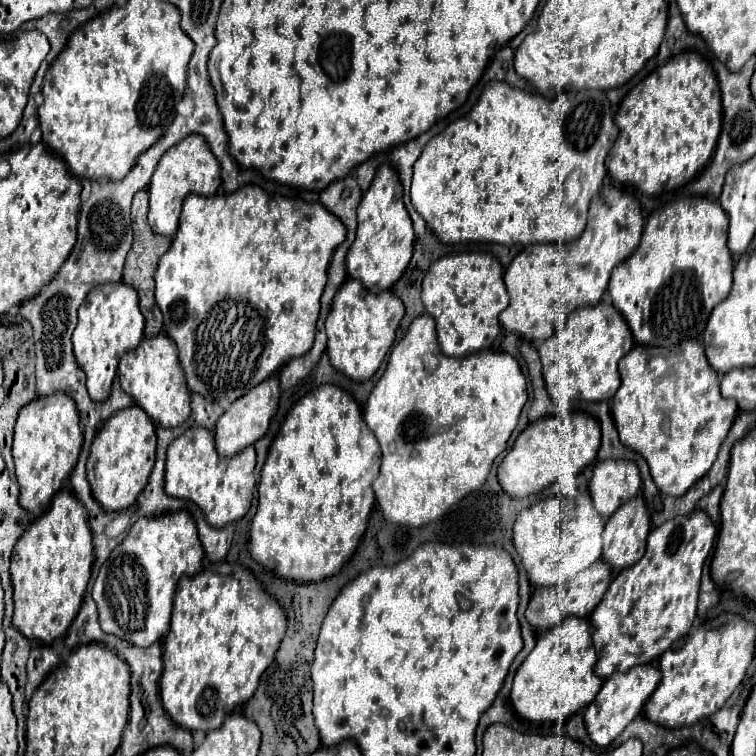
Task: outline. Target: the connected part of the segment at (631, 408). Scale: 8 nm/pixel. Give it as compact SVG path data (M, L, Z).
M686 340L674 350L634 346L618 364L620 388L614 396L612 416L620 442L638 452L650 466L660 492L684 496L714 464L738 408L734 400L722 398L718 376L706 360L698 340Z

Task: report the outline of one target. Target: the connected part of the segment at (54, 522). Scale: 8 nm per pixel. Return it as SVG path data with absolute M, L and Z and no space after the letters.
M58 492L50 510L30 524L28 532L18 540L10 574L14 588L12 624L28 640L52 644L64 636L80 610L92 570L92 534L84 518L84 506L70 492Z

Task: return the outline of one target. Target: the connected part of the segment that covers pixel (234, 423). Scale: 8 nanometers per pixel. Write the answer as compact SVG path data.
M270 376L268 380L264 380L264 384L258 384L256 388L246 392L240 400L230 404L230 408L218 418L216 428L214 428L214 440L216 440L216 450L218 450L220 458L236 456L246 446L252 446L268 432L270 420L278 408L278 398L280 398L278 376Z

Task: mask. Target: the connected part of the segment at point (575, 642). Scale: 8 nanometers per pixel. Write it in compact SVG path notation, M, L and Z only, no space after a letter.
M568 616L564 624L544 632L514 676L510 703L515 713L531 722L564 724L572 714L586 708L598 694L602 680L594 672L596 650L590 620Z

